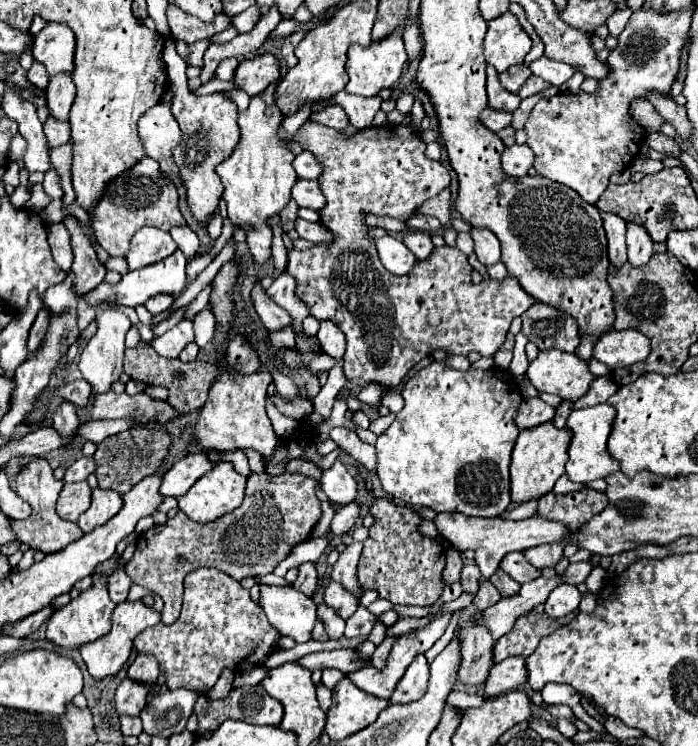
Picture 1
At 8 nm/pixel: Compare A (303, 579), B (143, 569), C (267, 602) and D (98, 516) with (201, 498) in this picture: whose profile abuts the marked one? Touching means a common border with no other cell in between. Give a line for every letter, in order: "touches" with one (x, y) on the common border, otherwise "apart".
A: apart
B: touches (223, 514)
C: apart
D: apart

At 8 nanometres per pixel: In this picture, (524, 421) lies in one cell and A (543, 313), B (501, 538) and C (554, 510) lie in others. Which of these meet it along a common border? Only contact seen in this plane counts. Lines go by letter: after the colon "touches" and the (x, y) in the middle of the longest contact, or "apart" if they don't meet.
A: apart
B: apart
C: apart

